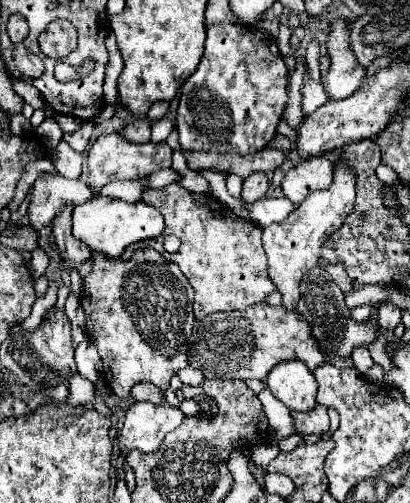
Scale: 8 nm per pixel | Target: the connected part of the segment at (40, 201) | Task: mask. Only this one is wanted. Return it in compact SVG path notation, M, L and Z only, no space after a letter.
M44 174L34 182L34 196L28 206L30 222L36 230L44 228L66 204L82 204L94 194L82 180L70 180L54 174Z

